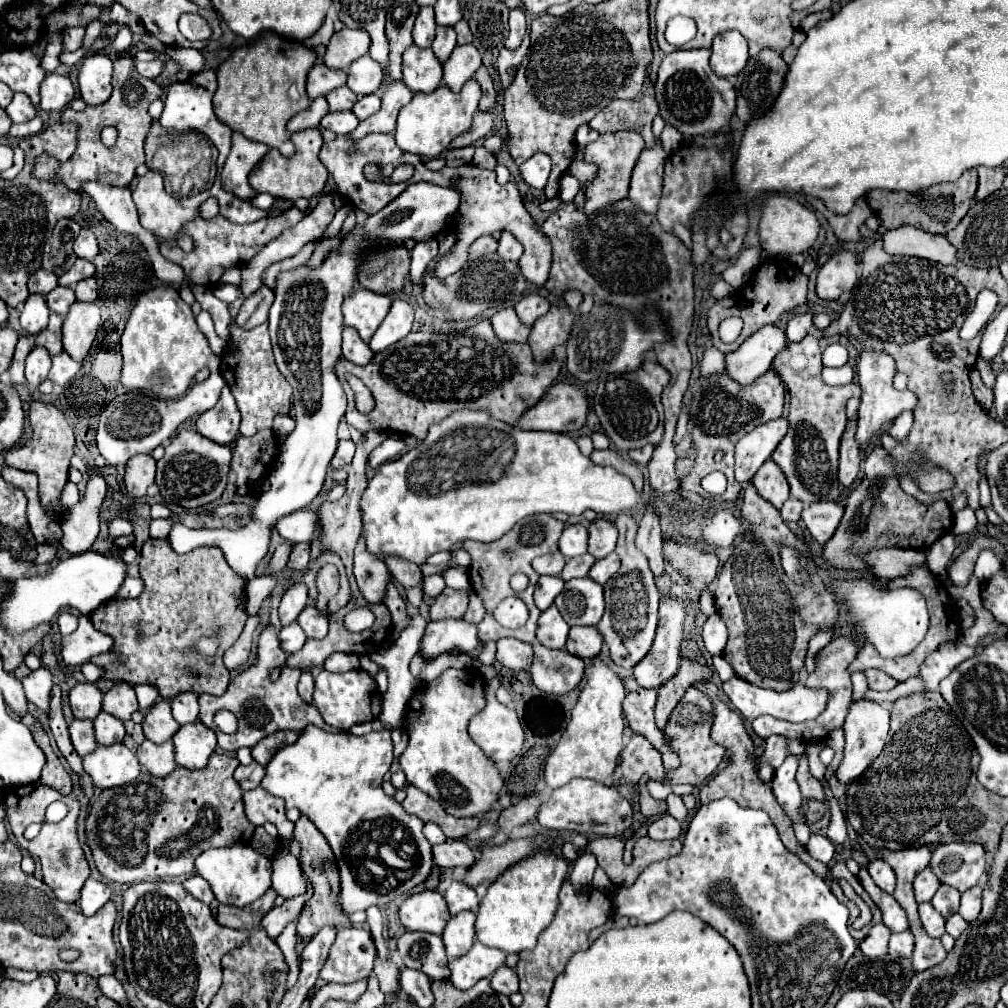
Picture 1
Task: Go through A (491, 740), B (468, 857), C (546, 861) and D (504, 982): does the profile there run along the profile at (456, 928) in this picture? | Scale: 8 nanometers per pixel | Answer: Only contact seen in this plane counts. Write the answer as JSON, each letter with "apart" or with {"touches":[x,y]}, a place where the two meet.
{"A":"apart","B":"apart","C":{"touches":[474,927]},"D":"apart"}

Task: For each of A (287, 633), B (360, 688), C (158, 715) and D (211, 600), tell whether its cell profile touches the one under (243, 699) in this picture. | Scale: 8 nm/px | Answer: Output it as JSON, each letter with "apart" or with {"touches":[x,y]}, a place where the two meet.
{"A":{"touches":[280,645]},"B":{"touches":[324,719]},"C":"apart","D":{"touches":[215,694]}}

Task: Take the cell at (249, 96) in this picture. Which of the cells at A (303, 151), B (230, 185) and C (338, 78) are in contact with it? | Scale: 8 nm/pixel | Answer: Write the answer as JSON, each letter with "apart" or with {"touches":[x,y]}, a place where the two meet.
{"A":{"touches":[280,151]},"B":{"touches":[252,140]},"C":{"touches":[305,83]}}

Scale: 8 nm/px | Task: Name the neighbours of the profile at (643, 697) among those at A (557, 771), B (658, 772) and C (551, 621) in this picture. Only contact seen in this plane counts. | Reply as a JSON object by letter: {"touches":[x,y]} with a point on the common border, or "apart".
{"A":{"touches":[622,706]},"B":{"touches":[654,746]},"C":"apart"}

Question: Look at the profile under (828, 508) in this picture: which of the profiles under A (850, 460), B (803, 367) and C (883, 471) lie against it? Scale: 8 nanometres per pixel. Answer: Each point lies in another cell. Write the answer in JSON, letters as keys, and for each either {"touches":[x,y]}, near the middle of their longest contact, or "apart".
{"A":"apart","B":{"touches":[822,500]},"C":{"touches":[838,523]}}

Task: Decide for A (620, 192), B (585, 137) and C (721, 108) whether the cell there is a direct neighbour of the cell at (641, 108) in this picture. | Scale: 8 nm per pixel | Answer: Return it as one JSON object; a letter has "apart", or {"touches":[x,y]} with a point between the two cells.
{"A":{"touches":[628,129]},"B":{"touches":[594,128]},"C":{"touches":[656,100]}}

